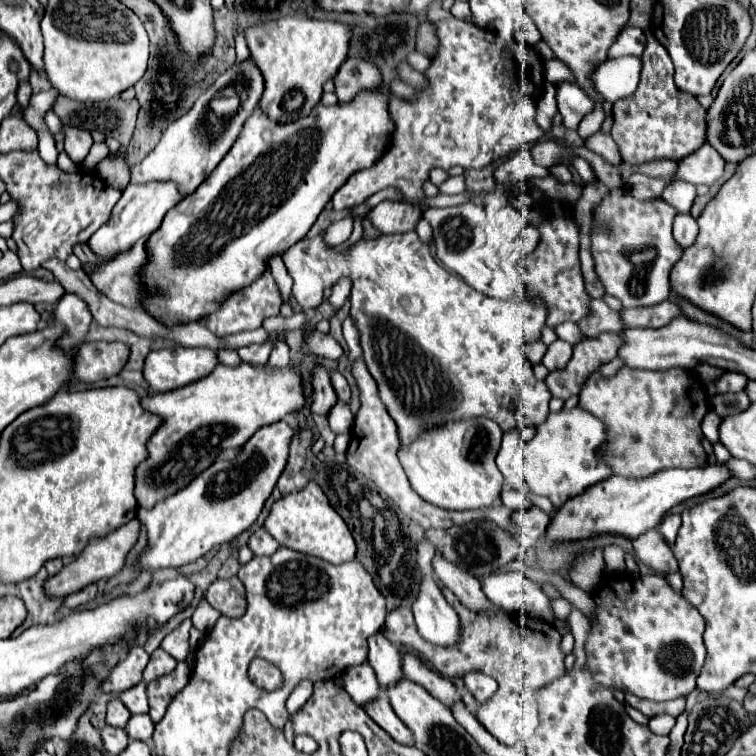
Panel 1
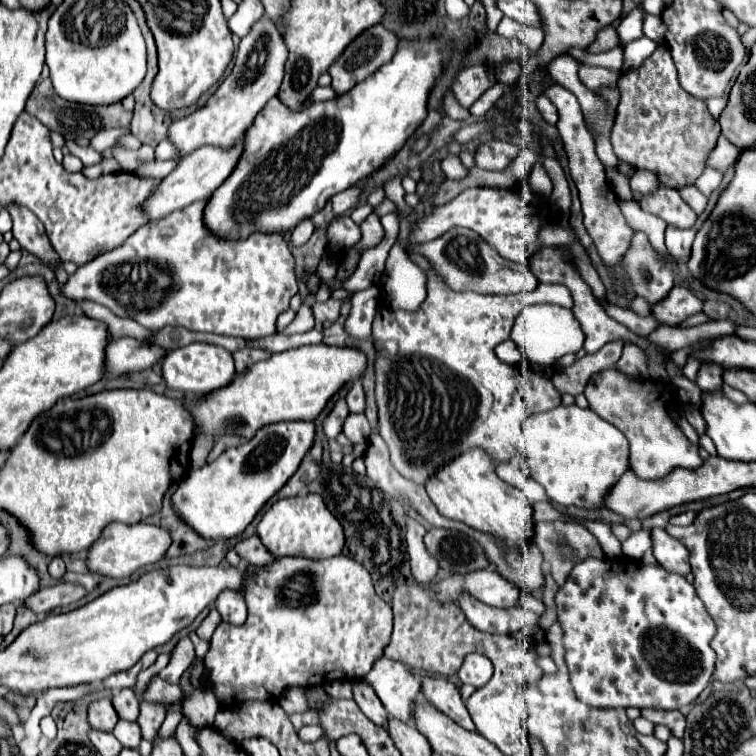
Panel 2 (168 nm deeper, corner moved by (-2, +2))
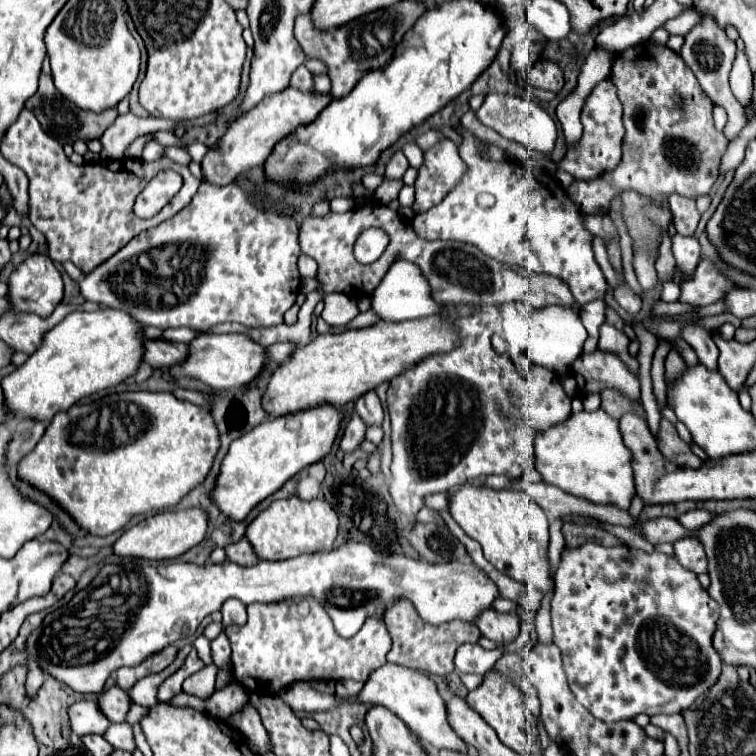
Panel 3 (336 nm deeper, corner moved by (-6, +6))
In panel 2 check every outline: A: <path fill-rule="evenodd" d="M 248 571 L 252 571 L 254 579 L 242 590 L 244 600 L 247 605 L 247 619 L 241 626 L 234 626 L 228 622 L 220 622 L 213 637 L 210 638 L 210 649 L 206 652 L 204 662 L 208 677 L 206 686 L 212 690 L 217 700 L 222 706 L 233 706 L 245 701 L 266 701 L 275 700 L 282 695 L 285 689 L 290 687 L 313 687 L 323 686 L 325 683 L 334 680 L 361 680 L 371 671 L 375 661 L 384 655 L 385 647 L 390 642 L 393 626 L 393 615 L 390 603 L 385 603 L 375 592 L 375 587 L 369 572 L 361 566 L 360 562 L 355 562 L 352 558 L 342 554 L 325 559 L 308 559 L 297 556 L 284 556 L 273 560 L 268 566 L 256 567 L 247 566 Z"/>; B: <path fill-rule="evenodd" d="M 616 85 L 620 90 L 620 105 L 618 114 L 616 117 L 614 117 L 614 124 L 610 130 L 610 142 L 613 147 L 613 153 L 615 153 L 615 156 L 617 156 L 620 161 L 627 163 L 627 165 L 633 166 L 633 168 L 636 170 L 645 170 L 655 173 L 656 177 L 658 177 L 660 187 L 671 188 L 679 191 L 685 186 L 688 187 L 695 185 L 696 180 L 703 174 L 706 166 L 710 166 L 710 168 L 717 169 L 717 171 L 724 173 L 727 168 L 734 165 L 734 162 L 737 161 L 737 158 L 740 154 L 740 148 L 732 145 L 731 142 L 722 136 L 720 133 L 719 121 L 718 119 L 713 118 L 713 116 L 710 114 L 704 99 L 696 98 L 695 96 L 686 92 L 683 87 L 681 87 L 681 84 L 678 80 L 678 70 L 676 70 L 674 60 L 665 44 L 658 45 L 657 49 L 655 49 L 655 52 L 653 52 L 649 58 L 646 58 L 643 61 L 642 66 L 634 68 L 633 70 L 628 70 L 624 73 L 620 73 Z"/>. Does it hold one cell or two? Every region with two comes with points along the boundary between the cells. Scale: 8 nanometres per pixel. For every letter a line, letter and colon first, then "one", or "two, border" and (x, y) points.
A: one
B: two, border (720, 133), (714, 147), (707, 155), (706, 165)

